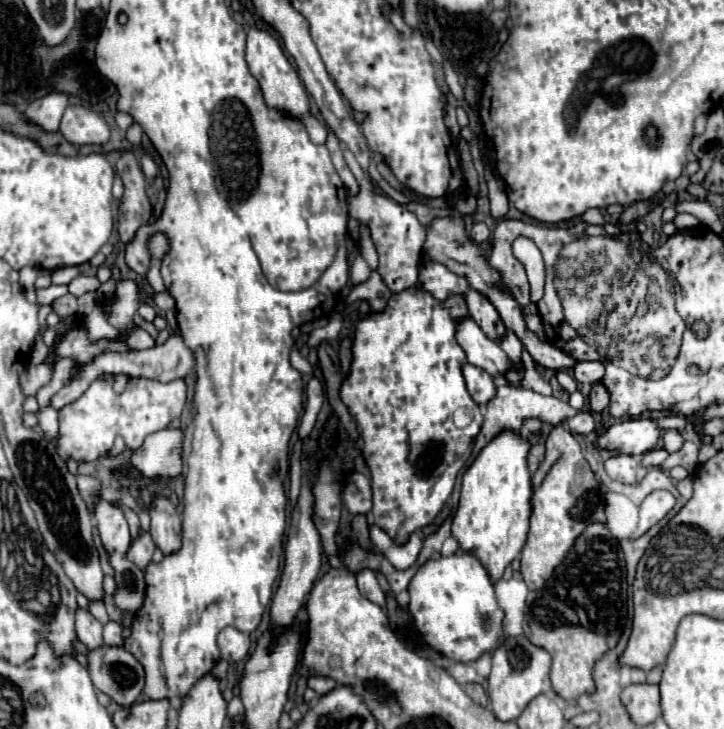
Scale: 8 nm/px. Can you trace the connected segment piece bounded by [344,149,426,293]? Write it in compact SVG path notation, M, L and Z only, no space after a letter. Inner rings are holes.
M344 149L344 159L360 185L358 195L348 199L348 215L358 219L362 225L366 225L370 229L370 237L372 237L376 251L378 251L378 257L380 257L378 273L380 273L382 281L386 283L386 287L392 293L400 293L400 291L406 291L410 287L416 287L418 269L422 263L422 243L426 239L424 225L420 225L416 215L412 211L404 209L404 205L400 205L394 199L390 199L388 195L376 191L374 185L370 183L370 179L364 175L362 167L358 165L356 157L348 149Z

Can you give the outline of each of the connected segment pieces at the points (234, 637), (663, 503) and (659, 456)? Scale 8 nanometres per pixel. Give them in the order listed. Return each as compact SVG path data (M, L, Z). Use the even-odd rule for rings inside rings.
M226 627L218 635L218 647L222 651L222 659L242 661L250 651L250 639L236 627Z
M652 491L640 505L640 521L638 529L632 533L632 539L644 535L652 525L656 525L666 513L674 507L676 499L670 491Z
M654 449L654 451L648 451L642 459L640 459L640 465L642 467L658 467L664 463L664 459L668 457L668 453L664 449Z

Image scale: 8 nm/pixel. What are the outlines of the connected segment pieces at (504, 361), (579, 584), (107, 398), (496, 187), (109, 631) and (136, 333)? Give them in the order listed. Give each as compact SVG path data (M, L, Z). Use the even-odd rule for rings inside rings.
M466 319L458 325L456 339L464 349L468 363L488 371L492 377L502 377L508 369L522 369L522 363L512 363L498 343L492 343L476 325L474 319Z
M590 523L574 541L566 559L556 567L546 585L536 591L536 599L526 607L526 637L552 655L550 681L558 695L564 699L578 699L580 695L588 695L588 691L592 691L592 663L618 643L628 615L626 601L626 563L620 543L604 523Z
M142 377L130 379L122 395L116 395L110 383L98 379L80 395L80 399L72 401L70 405L58 411L60 427L56 451L62 461L68 459L74 459L78 463L94 461L112 449L116 435L124 437L128 449L136 449L140 447L146 435L150 435L152 431L160 431L160 427L168 427L172 419L182 415L186 395L188 387L184 379L174 379L170 383L160 383Z
M496 175L488 181L488 199L490 199L490 211L492 211L492 217L500 219L508 213L508 197L506 197L506 185L504 181Z
M110 621L104 625L104 643L112 645L112 647L122 647L124 639L122 639L122 625L116 621Z
M132 329L128 335L128 345L132 349L148 349L154 345L154 339L144 329Z

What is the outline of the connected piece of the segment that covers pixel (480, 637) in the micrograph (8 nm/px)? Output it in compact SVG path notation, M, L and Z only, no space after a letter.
M456 553L450 557L440 557L440 559L430 559L426 561L414 579L410 581L410 613L414 617L416 629L422 633L426 643L440 651L444 657L460 663L476 661L482 653L496 649L498 641L504 637L502 635L502 613L494 597L494 585L484 571L482 563L472 555L472 553Z

